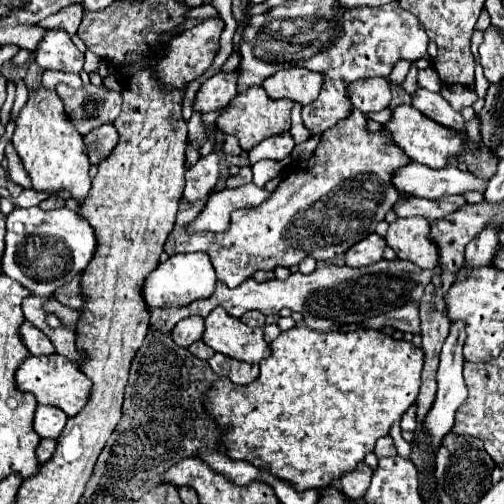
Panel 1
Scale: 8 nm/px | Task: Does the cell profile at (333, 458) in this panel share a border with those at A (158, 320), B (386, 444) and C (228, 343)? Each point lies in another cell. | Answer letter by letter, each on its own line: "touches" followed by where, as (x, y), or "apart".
A: touches (317, 329)
B: touches (378, 439)
C: touches (268, 356)

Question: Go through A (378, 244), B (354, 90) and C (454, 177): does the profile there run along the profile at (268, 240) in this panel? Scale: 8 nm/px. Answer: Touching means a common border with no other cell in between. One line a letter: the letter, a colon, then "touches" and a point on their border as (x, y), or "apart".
A: touches (357, 243)
B: touches (359, 110)
C: touches (393, 175)

